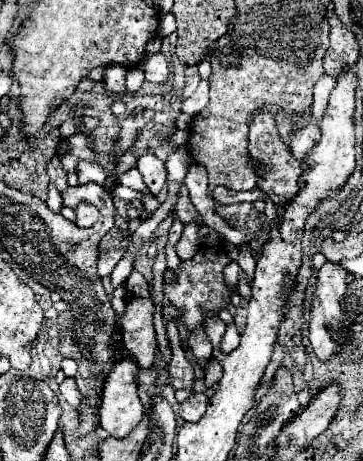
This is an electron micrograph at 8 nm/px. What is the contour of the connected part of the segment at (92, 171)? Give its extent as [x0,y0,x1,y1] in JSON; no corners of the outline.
[78,162,106,184]

